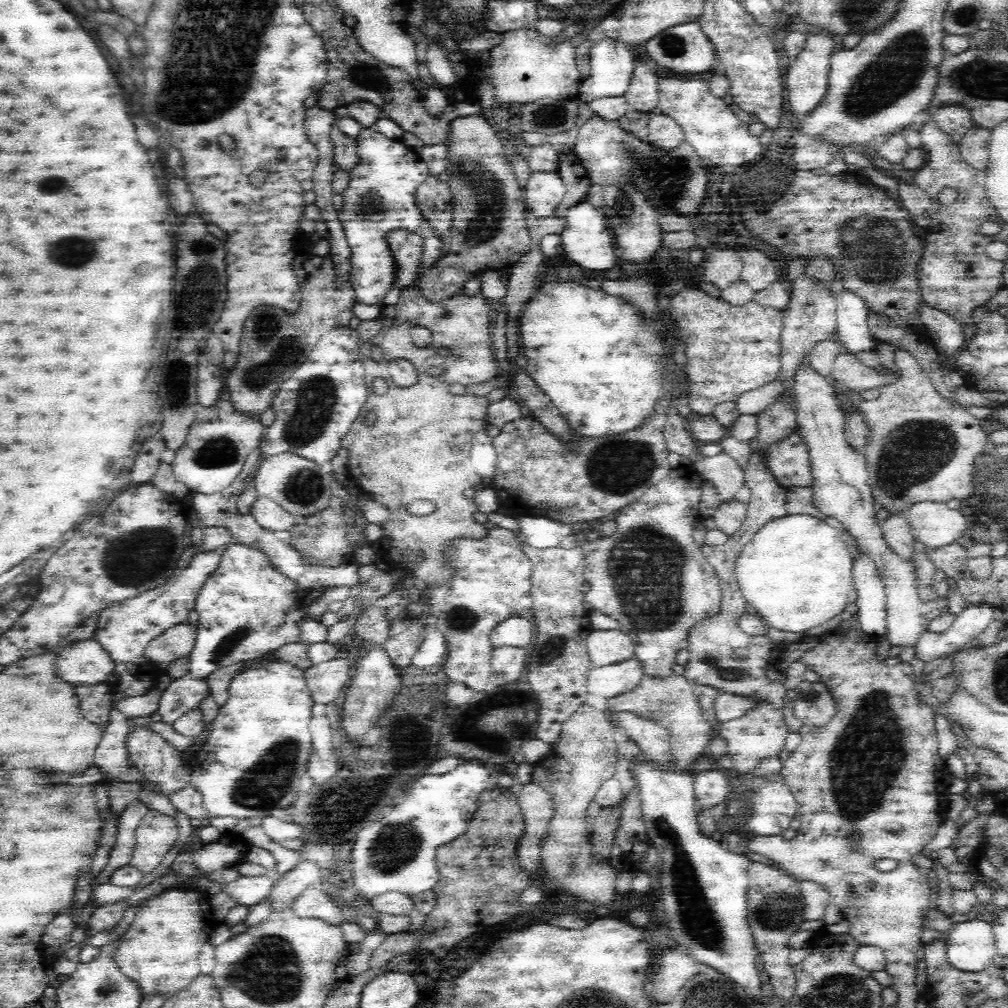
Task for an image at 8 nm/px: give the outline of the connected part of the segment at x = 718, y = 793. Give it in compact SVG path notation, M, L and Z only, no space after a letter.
M714 768L708 772L696 774L696 800L698 800L698 814L708 812L718 802L728 800L732 796L732 786L728 784L726 772L722 768Z

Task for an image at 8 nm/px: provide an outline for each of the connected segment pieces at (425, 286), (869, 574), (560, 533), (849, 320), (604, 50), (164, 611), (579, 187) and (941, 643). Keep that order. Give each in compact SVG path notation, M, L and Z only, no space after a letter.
M484 116L454 118L450 126L448 168L450 188L454 200L454 224L452 224L452 252L444 254L436 266L422 272L412 284L422 288L428 300L442 300L454 296L472 274L502 268L512 268L524 254L532 250L532 234L526 228L526 202L522 188L516 182L514 170L510 170L508 156L504 156L504 144L500 130Z
M862 552L858 560L854 560L854 590L858 594L858 620L866 634L886 636L888 634L888 602L886 588L882 576L870 556Z
M520 516L520 540L526 546L536 546L538 550L560 548L566 536L576 534L576 526L568 522L558 522L548 516Z
M844 288L840 298L836 300L836 312L838 312L838 342L846 348L850 354L860 352L872 352L874 336L868 326L868 302L852 292L850 288Z
M604 40L590 52L592 74L578 86L580 100L590 104L608 96L624 96L632 84L638 64L630 46L616 40Z
M224 548L216 550L202 550L194 556L194 560L178 570L164 586L158 586L150 592L144 592L136 598L128 598L124 602L112 604L110 608L102 610L96 620L96 632L94 638L114 660L114 672L108 678L108 686L114 690L114 694L126 694L126 696L144 696L142 692L132 692L132 690L146 690L146 672L150 672L150 660L144 656L146 646L170 630L172 626L186 624L188 616L192 610L196 610L196 598L202 592L204 582L218 570L222 556L226 552Z
M562 150L560 152L560 172L558 172L564 180L564 186L566 186L566 196L564 200L556 206L554 210L554 218L566 218L568 216L568 210L576 204L580 204L588 190L592 188L592 182L590 182L590 176L586 172L586 168L580 166L580 162L576 160L574 156L574 150Z
M976 602L970 604L964 612L960 612L954 620L954 624L942 632L928 632L920 636L916 648L916 658L922 660L924 664L934 662L934 660L946 660L952 654L958 654L966 650L968 644L978 640L982 632L986 632L986 626L994 620L994 606L990 602Z

